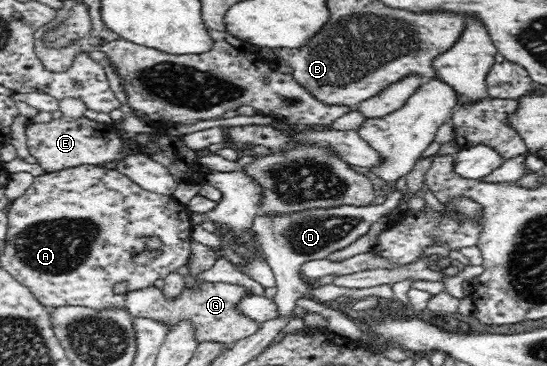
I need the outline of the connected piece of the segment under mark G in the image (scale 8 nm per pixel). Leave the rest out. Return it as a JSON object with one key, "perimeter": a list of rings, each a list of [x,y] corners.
{"perimeter":[[[205,282],[199,288],[191,290],[184,288],[183,292],[179,294],[179,298],[173,299],[171,302],[162,290],[151,286],[127,293],[124,306],[132,317],[161,320],[169,323],[169,329],[171,325],[175,326],[181,320],[188,320],[194,324],[194,335],[197,342],[220,342],[226,350],[231,348],[235,342],[255,334],[261,328],[259,321],[249,319],[236,308],[236,305],[249,294],[251,293],[245,286],[225,282]]]}

